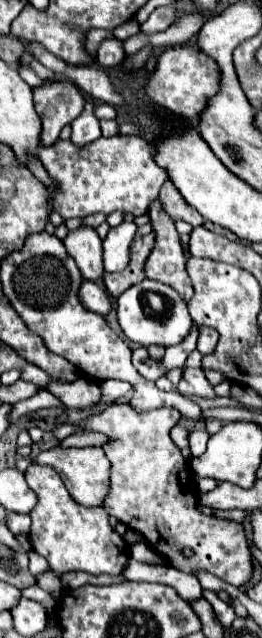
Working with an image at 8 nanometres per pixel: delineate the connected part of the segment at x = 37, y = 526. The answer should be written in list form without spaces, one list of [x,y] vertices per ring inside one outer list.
[[[31,463],[27,467],[27,485],[39,497],[37,507],[31,511],[31,543],[33,549],[49,561],[49,571],[35,577],[39,587],[47,593],[55,593],[59,577],[67,571],[85,571],[91,575],[123,573],[129,561],[129,545],[115,529],[111,529],[109,515],[97,515],[95,509],[77,505],[53,467]]]

